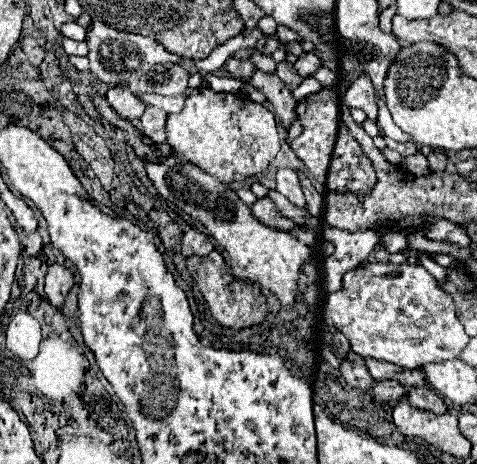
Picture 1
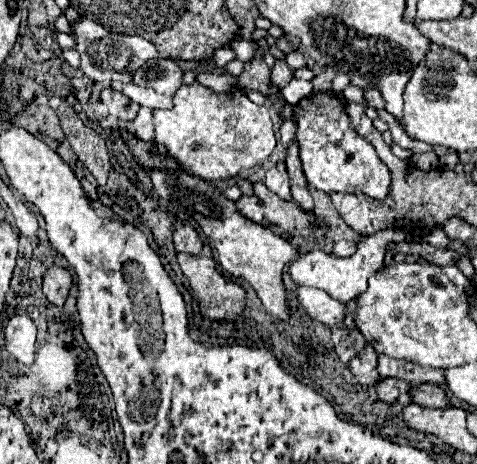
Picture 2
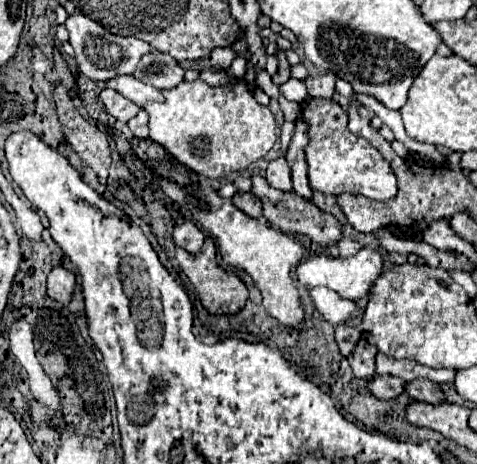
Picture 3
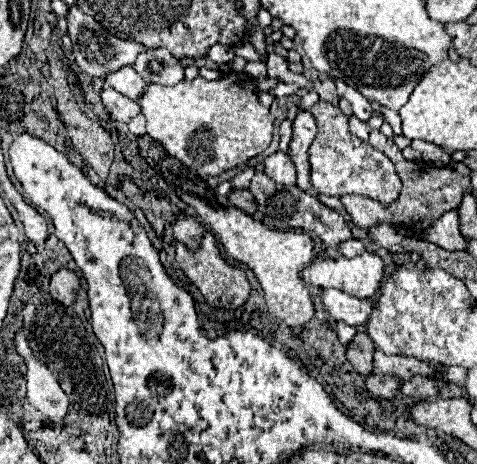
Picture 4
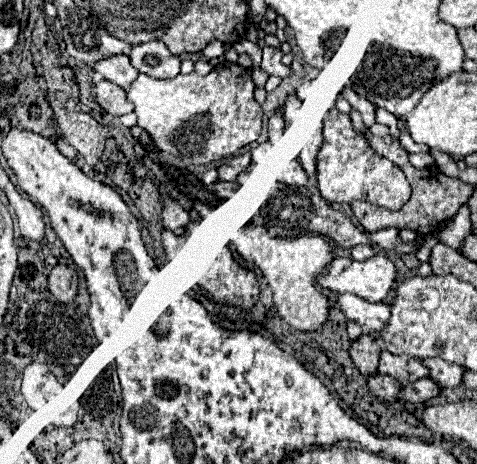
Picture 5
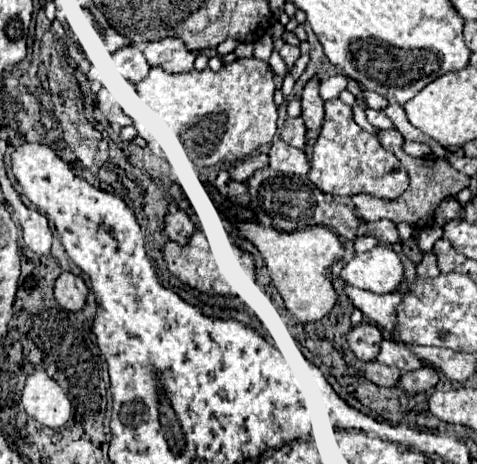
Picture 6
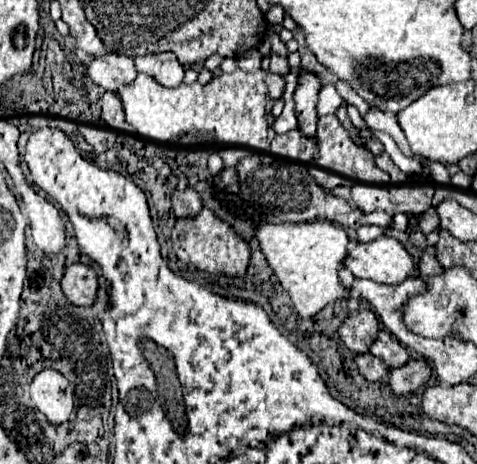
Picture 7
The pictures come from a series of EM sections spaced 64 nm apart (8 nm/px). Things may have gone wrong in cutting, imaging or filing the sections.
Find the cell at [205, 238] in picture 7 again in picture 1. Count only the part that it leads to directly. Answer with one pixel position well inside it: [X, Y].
[236, 305]

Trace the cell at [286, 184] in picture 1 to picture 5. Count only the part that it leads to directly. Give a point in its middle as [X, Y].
[291, 172]

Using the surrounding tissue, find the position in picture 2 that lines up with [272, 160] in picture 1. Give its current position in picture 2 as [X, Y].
[264, 160]

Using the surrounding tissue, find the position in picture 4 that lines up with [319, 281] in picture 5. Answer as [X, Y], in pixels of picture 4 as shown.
[313, 276]

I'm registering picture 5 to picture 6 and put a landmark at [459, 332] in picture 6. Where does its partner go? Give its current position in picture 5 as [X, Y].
[459, 339]

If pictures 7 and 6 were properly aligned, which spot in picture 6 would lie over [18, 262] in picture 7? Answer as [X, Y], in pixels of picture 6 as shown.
[13, 269]

